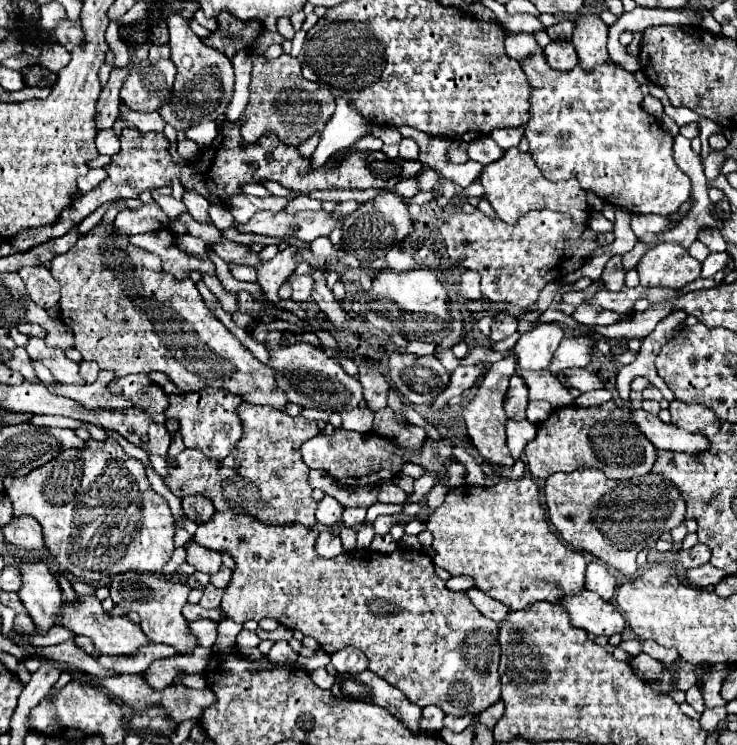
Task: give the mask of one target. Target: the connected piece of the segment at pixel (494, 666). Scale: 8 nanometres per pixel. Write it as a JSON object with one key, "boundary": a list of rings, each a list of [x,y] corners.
{"boundary":[[[214,512],[214,516],[200,524],[194,534],[194,540],[200,546],[228,552],[236,564],[222,596],[224,614],[234,622],[258,622],[270,616],[282,626],[314,638],[328,654],[346,646],[356,646],[368,656],[368,670],[402,690],[410,702],[422,708],[434,704],[452,716],[478,716],[500,700],[500,624],[484,618],[466,592],[448,590],[444,580],[436,576],[434,562],[424,550],[398,548],[392,554],[354,550],[336,558],[322,558],[314,548],[316,538],[316,530],[300,524],[268,526],[252,516],[236,512]]]}

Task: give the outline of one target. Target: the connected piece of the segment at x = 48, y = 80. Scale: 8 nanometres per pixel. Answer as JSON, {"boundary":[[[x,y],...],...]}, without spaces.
{"boundary":[[[34,64],[34,66],[28,66],[22,70],[24,74],[24,80],[26,80],[26,86],[40,86],[40,88],[50,88],[54,86],[58,74],[42,68],[40,64]]]}

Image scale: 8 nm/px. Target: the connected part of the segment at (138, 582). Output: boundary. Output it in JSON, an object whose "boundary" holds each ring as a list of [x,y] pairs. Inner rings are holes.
{"boundary":[[[120,572],[110,582],[110,598],[116,606],[126,606],[140,614],[140,628],[152,642],[162,642],[174,646],[180,654],[186,654],[196,648],[196,638],[188,634],[188,620],[182,616],[182,606],[188,602],[190,586],[170,582],[158,574],[140,574],[140,572]]]}

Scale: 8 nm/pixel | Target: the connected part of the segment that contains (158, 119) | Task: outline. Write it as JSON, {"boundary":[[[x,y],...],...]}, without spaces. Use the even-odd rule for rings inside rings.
{"boundary":[[[122,106],[122,120],[128,122],[132,128],[136,128],[140,132],[150,132],[150,130],[162,132],[164,126],[166,126],[166,122],[158,111],[151,113],[132,112],[126,106]]]}

